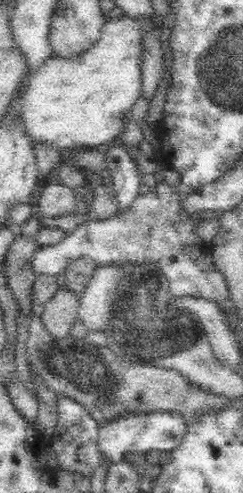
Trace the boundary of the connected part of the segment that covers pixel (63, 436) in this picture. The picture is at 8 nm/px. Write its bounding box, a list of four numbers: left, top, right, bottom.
[52,394,100,474]

